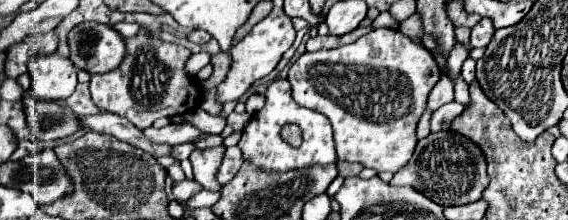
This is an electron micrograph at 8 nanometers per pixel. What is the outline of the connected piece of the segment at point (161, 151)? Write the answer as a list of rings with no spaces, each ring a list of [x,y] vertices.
[[[102,112],[96,116],[82,116],[80,118],[84,122],[86,130],[96,130],[102,134],[112,134],[122,142],[128,142],[152,156],[168,156],[170,154],[170,146],[168,144],[156,144],[150,142],[142,130],[138,130],[136,126],[132,126],[130,120],[126,120],[124,116],[118,114],[110,114],[110,112]]]

